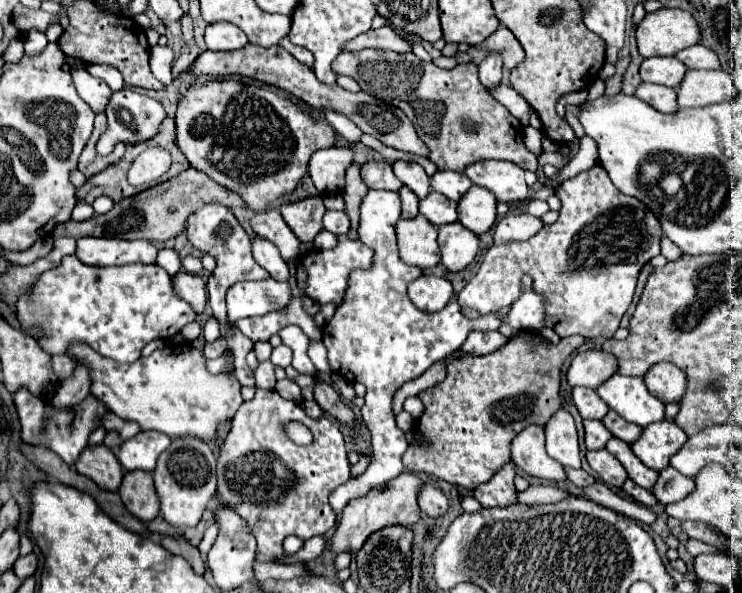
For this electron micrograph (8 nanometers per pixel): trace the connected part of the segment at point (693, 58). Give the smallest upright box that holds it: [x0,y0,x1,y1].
[675,45,721,69]

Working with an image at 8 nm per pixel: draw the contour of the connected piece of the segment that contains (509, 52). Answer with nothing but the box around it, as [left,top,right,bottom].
[479,27,525,69]

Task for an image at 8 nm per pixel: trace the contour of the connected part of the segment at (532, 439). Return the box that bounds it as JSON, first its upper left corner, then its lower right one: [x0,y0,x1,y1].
[511,425,565,481]

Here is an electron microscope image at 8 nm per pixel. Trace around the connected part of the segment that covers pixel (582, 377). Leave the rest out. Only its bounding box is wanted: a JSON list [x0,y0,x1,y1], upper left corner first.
[567,349,617,389]

